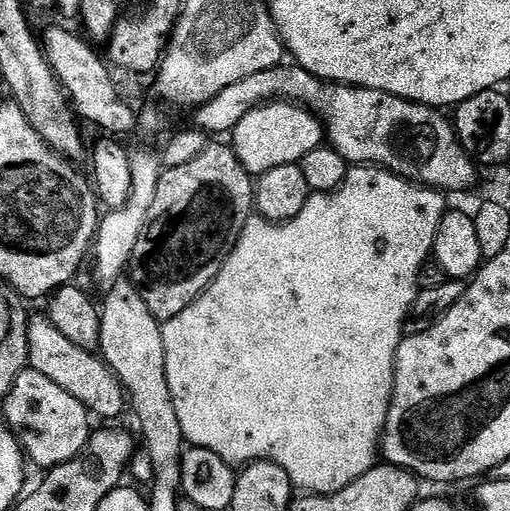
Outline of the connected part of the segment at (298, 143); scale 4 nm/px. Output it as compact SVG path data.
M276 100L248 112L233 131L233 149L248 174L258 176L285 164L299 164L325 142L325 126L306 105Z

